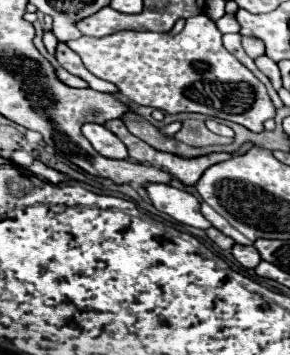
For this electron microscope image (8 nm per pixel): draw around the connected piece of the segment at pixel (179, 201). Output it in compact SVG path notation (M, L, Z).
M150 183L146 185L146 191L148 191L152 205L158 211L168 213L178 223L184 223L196 229L210 227L210 221L204 219L204 215L200 213L200 201L192 193L180 191L166 183Z

